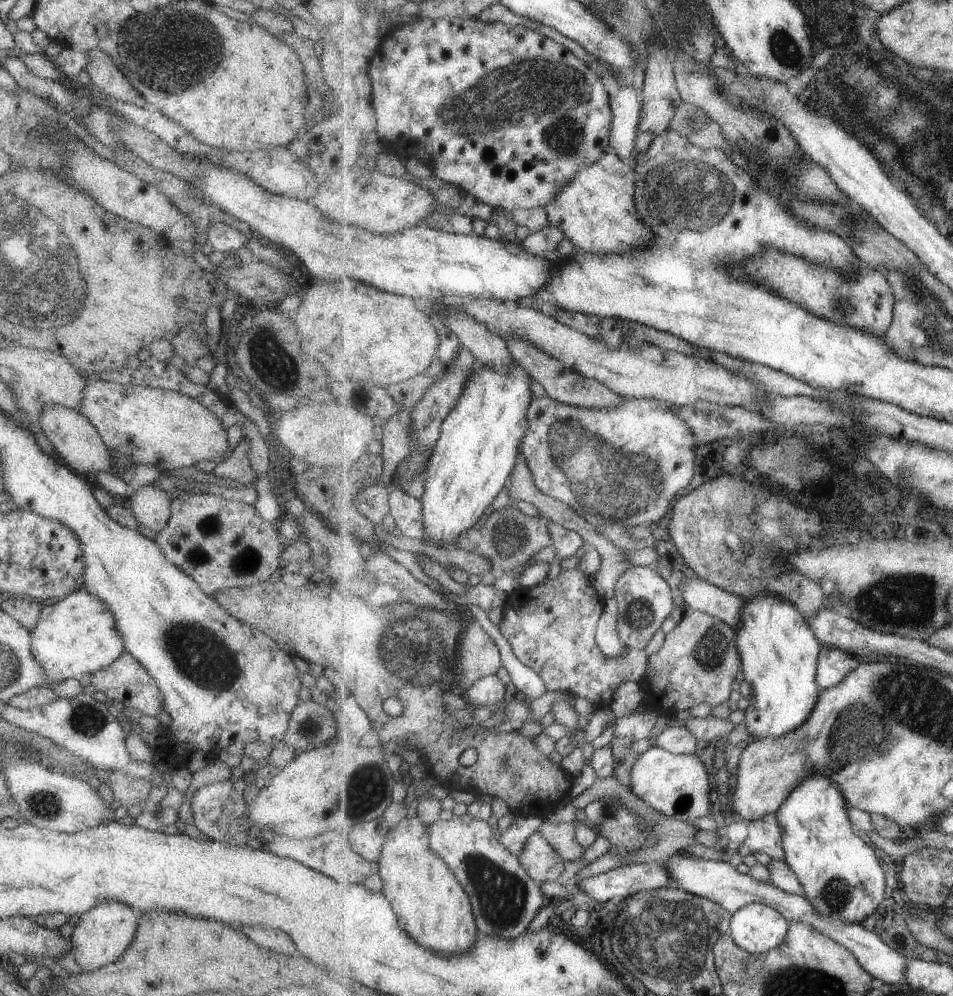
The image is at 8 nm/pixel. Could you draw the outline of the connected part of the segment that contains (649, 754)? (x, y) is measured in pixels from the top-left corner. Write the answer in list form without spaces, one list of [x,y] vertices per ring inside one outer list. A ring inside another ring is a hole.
[[[654,744],[639,755],[638,763],[631,772],[631,791],[647,805],[675,820],[695,820],[710,816],[711,782],[705,764],[697,754],[676,755]]]

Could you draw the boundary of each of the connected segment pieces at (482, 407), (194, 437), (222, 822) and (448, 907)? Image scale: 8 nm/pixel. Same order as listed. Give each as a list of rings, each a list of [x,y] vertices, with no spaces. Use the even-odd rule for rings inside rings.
[[[516,362],[513,373],[499,373],[497,369],[478,366],[479,372],[470,375],[458,406],[447,416],[442,434],[428,462],[424,494],[422,495],[424,536],[421,541],[435,547],[460,546],[465,542],[467,533],[477,528],[479,520],[507,487],[518,455],[523,451],[523,441],[529,428],[528,409],[534,398],[529,386],[531,375],[521,369]]]
[[[86,377],[81,406],[78,410],[99,434],[108,450],[119,452],[137,465],[149,464],[161,470],[175,470],[193,466],[201,460],[211,460],[217,464],[231,454],[228,447],[226,429],[205,406],[197,400],[179,392],[153,389],[147,386],[122,385],[111,381],[101,381],[96,377]]]
[[[225,782],[225,788],[199,788],[188,799],[191,804],[193,826],[199,830],[209,841],[229,844],[231,846],[243,846],[246,844],[249,834],[249,818],[244,812],[245,805],[241,804],[241,792],[233,792],[231,784]],[[207,800],[213,800],[215,804],[203,804]]]
[[[411,812],[391,827],[378,864],[378,882],[383,884],[383,892],[391,900],[401,926],[413,940],[445,956],[475,948],[480,930],[471,897],[451,866],[431,848],[430,826],[423,824],[421,817]]]

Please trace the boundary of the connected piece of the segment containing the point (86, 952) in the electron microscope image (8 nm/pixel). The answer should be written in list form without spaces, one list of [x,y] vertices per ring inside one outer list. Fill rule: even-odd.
[[[103,900],[81,914],[69,938],[74,960],[81,970],[101,969],[106,964],[119,960],[135,936],[137,917],[134,910],[127,908],[125,904],[119,904],[117,900]]]

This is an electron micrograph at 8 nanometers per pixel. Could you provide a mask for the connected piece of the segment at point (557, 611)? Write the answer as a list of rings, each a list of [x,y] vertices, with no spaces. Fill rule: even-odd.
[[[578,569],[564,570],[554,580],[547,580],[534,588],[518,587],[507,595],[505,615],[499,624],[502,634],[511,642],[514,654],[530,668],[533,668],[546,683],[549,691],[565,692],[592,700],[599,707],[613,700],[615,690],[625,681],[641,683],[649,663],[647,652],[629,650],[623,657],[607,657],[597,643],[598,625],[606,608],[606,598],[597,593],[593,578],[587,577]]]

